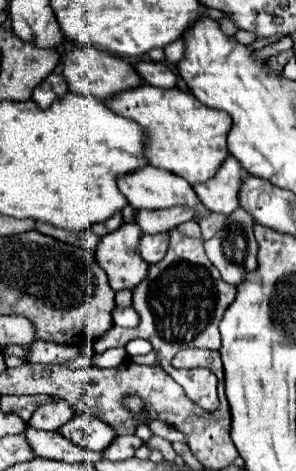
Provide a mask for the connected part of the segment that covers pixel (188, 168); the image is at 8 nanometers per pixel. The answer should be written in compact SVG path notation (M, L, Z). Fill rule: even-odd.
M144 84L106 100L106 104L116 114L132 118L144 128L150 138L146 146L146 158L152 166L170 170L172 174L188 180L192 186L196 182L210 180L228 156L226 136L232 128L230 114L204 106L188 92L182 92L178 88L162 90Z

